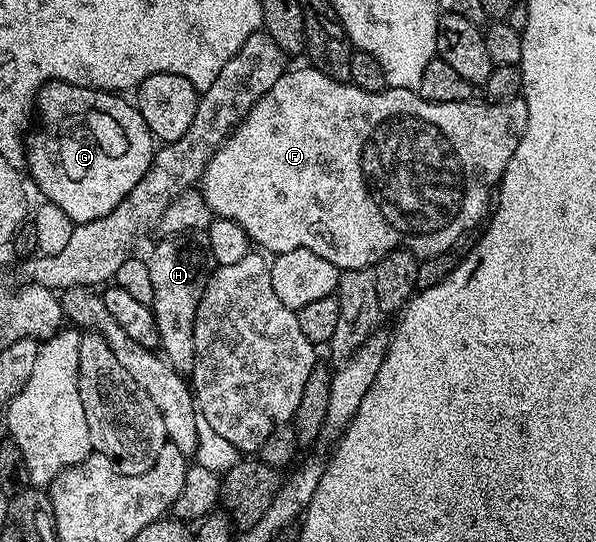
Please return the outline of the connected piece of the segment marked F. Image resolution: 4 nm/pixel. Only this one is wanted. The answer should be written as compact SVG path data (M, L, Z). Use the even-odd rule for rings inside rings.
M289 69L285 72L274 84L274 88L270 88L270 92L266 92L253 104L246 117L237 124L227 140L213 152L212 158L204 165L204 173L200 175L198 189L204 195L205 202L211 208L213 215L234 220L234 224L238 224L246 232L249 243L256 245L257 242L261 246L257 246L261 251L272 256L282 252L294 252L298 248L319 251L324 248L320 246L329 246L330 249L336 250L334 261L342 272L375 267L376 262L382 260L382 256L401 248L411 250L417 256L451 251L452 245L480 217L481 219L485 217L490 199L514 156L514 148L518 148L518 140L522 140L526 132L528 109L523 97L511 98L508 102L476 100L438 104L427 102L414 90L389 88L377 94L362 92L357 86L334 80L323 74L321 70L307 69Z

